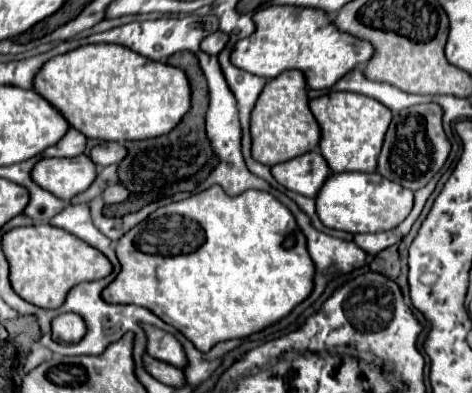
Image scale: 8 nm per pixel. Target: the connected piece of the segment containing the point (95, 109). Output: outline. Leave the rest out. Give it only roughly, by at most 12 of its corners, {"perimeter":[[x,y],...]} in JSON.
{"perimeter":[[123,45],[49,59],[33,89],[101,141],[169,133],[177,67]]}

